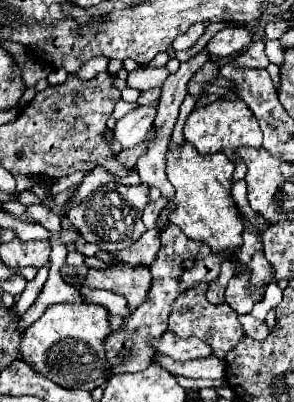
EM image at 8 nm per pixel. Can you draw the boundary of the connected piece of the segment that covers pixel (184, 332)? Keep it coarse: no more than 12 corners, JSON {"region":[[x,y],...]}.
{"region":[[207,284],[173,302],[169,330],[201,338],[217,358],[245,336],[229,304],[211,306]]}

